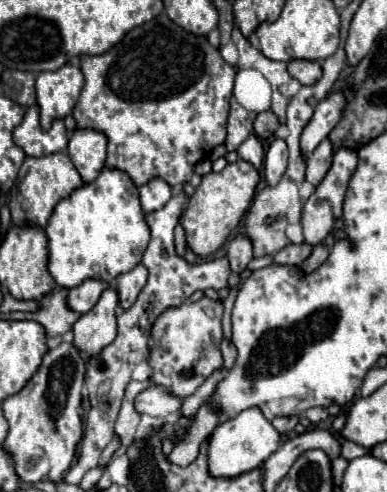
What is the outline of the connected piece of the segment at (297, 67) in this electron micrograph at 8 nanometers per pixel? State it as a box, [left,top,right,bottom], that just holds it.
[289,60,321,84]

